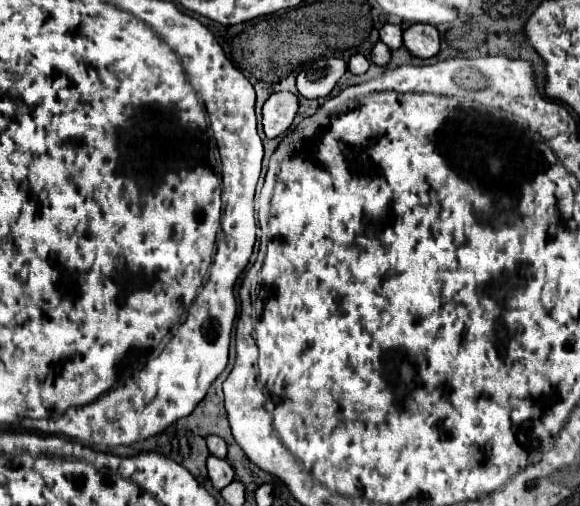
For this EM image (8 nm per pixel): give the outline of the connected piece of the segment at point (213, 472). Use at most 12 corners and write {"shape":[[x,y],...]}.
{"shape":[[208,458],[208,480],[222,490],[234,480],[226,460]]}

